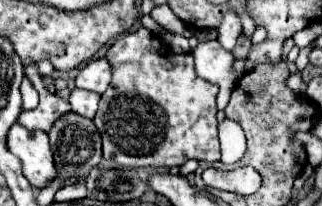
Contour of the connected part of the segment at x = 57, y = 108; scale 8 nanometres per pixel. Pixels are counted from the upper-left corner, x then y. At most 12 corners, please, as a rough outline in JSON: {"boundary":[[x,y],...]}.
{"boundary":[[35,64],[25,76],[39,92],[39,106],[21,112],[27,130],[49,132],[59,116],[71,110],[69,102],[47,92]]}

